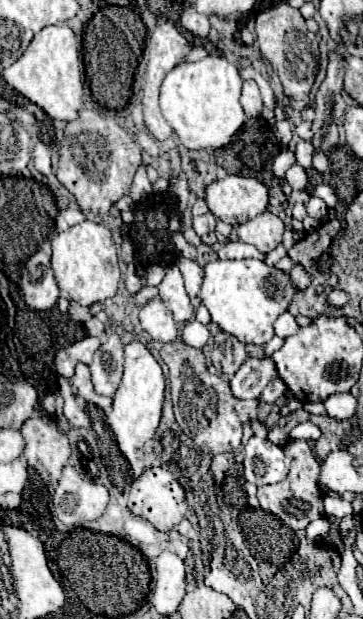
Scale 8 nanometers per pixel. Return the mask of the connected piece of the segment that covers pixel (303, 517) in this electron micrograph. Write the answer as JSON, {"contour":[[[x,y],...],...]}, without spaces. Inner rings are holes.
{"contour":[[[289,439],[285,445],[281,445],[281,449],[291,459],[289,475],[281,483],[273,485],[271,489],[257,489],[257,499],[259,499],[263,511],[273,513],[293,531],[301,531],[311,521],[325,517],[323,497],[321,497],[321,489],[319,489],[319,483],[317,483],[319,481],[319,461],[311,451],[309,441],[305,441],[305,439]]]}

